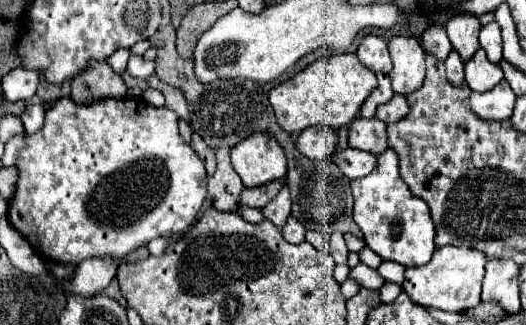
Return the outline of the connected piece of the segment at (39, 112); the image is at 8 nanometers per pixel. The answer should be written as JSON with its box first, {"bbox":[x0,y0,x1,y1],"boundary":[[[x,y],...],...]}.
{"bbox":[22,105,44,133],"boundary":[[[30,105],[30,107],[26,107],[26,111],[22,113],[22,123],[24,123],[24,129],[28,133],[40,131],[42,123],[44,123],[44,107],[42,105]]]}

